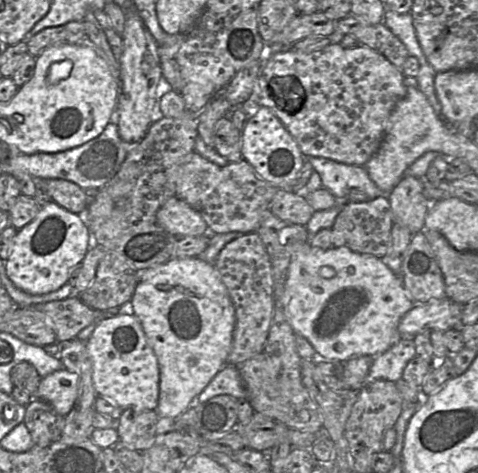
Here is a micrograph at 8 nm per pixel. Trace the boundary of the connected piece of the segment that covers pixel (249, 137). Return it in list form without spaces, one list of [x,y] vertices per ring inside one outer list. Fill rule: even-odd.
[[[256,106],[241,131],[241,154],[262,179],[280,188],[291,186],[304,165],[305,156],[280,119],[266,106]]]

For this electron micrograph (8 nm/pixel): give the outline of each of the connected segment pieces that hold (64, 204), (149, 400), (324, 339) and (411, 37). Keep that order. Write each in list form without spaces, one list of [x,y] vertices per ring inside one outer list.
[[[32,179],[37,188],[45,189],[53,201],[67,211],[79,214],[87,207],[86,192],[77,184],[63,179]]]
[[[131,302],[118,309],[118,315],[101,320],[86,341],[92,362],[92,381],[99,397],[116,403],[123,410],[156,410],[160,372],[156,355],[148,343],[140,321],[133,315]]]
[[[306,242],[297,247],[297,250],[292,255],[284,294],[285,312],[295,334],[298,333],[305,337],[312,344],[320,358],[346,362],[353,357],[375,357],[385,353],[403,338],[398,330],[398,325],[402,317],[413,306],[415,306],[415,302],[408,295],[400,276],[395,274],[381,259],[371,254],[354,252],[347,247],[331,247],[330,249],[323,250],[313,247],[309,242]]]
[[[386,9],[383,22],[404,43],[409,54],[418,59],[419,64],[427,59],[418,42],[410,12],[398,13]]]

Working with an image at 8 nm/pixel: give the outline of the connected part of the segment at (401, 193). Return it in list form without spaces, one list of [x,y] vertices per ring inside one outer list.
[[[402,176],[386,194],[393,214],[393,222],[408,228],[413,234],[423,231],[430,201],[423,190],[423,178]]]

